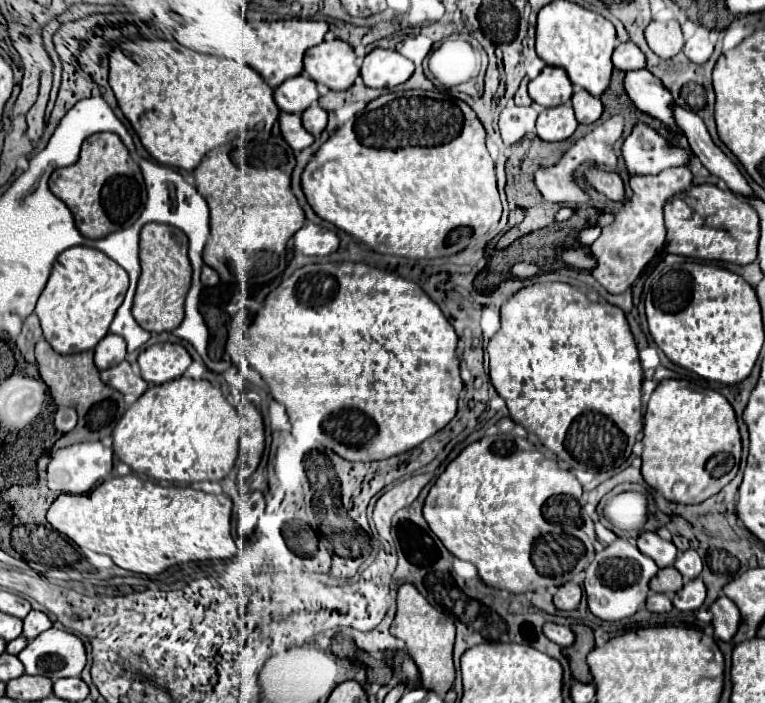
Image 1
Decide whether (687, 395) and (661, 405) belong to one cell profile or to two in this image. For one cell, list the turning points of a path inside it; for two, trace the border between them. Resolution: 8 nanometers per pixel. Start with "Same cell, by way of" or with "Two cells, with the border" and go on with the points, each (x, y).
Same cell, by way of (680, 399)

